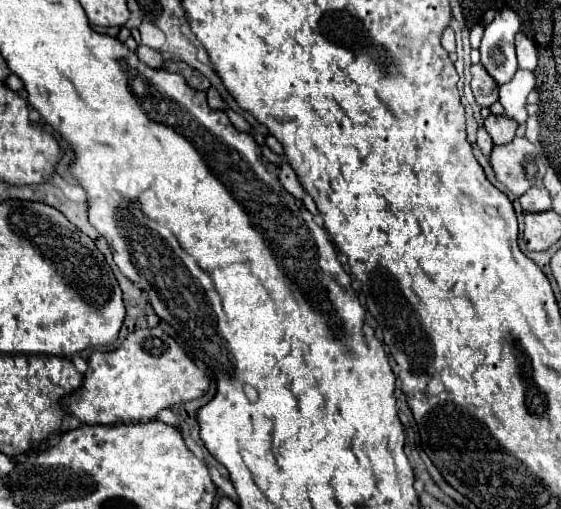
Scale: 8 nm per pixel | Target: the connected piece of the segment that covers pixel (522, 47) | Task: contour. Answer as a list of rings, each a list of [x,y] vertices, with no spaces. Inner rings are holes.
[[[522,31],[516,35],[516,55],[518,55],[518,67],[534,71],[538,65],[538,49],[536,43],[524,35]]]

